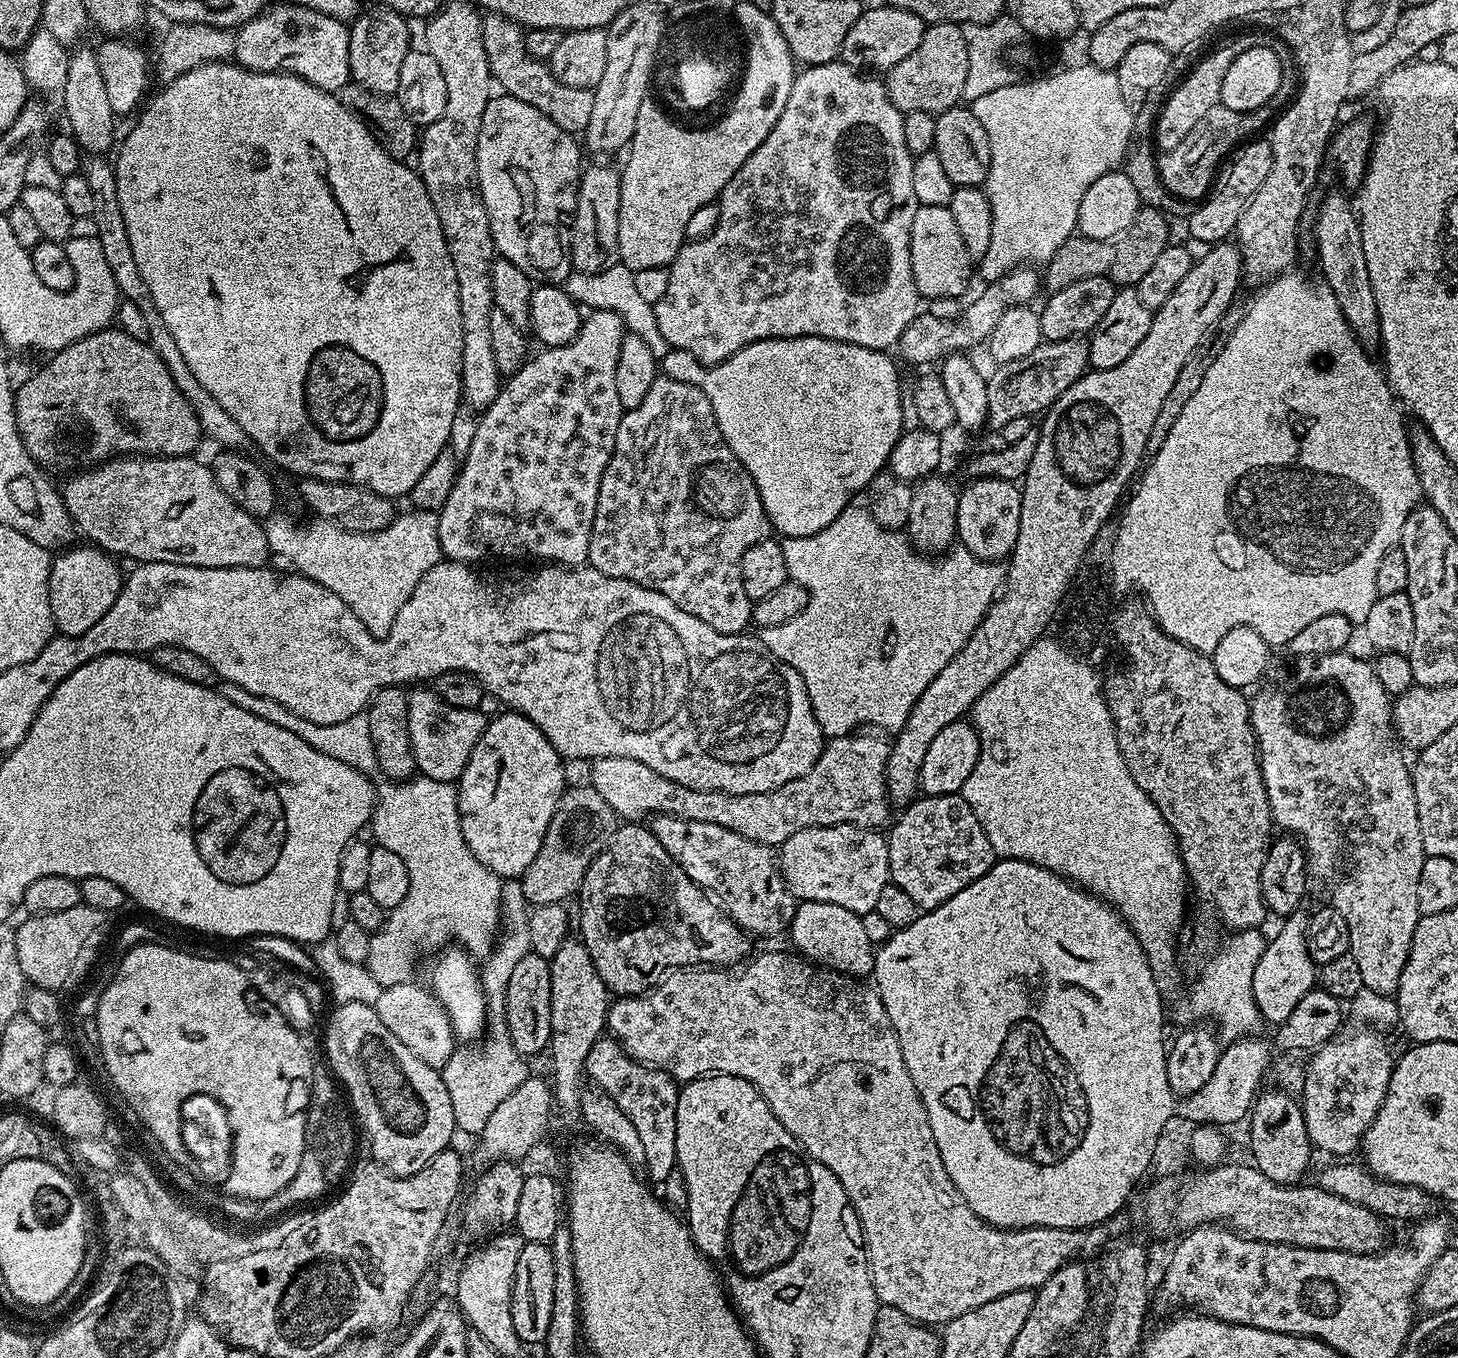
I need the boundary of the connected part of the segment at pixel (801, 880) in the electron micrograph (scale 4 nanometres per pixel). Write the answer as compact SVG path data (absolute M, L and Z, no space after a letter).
M831 824L798 830L778 848L778 863L788 889L797 901L813 900L842 906L862 917L876 910L882 886L890 883L888 841L874 828L857 824Z

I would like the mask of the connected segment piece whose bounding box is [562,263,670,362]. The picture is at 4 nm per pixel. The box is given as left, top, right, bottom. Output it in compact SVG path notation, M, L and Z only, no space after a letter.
M618 263L610 266L610 270L602 270L602 274L582 274L574 270L564 279L562 287L566 294L570 294L573 302L580 305L581 309L614 310L614 314L622 318L625 329L631 335L640 336L642 342L650 346L658 362L666 358L670 346L666 338L662 338L662 330L658 330L658 318L653 301L651 299L648 301L644 297L644 292L636 285L636 280L638 280L637 273L627 268L626 265Z

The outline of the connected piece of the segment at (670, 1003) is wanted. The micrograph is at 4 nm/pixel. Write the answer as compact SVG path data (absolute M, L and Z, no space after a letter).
M764 952L761 956L753 955L747 962L735 966L693 966L673 970L643 996L621 996L613 999L608 1005L607 1027L633 1060L647 1064L649 1068L661 1068L662 1071L669 1072L677 1082L697 1080L700 1076L737 1076L758 1089L762 1098L766 1098L778 1122L782 1122L782 1126L790 1130L790 1134L804 1147L804 1151L822 1162L822 1166L826 1166L836 1175L838 1182L842 1182L842 1190L846 1190L848 1200L856 1207L860 1219L864 1249L868 1252L868 1272L872 1276L876 1298L881 1304L895 1306L918 1324L943 1326L958 1318L958 1314L966 1314L966 1310L974 1310L978 1306L986 1306L986 1302L994 1302L994 1298L1002 1298L1002 1294L1010 1294L1014 1290L1038 1289L1055 1272L1062 1270L1062 1266L1084 1258L1080 1256L1099 1257L1104 1249L1109 1247L1107 1223L1091 1224L1088 1228L996 1228L978 1218L978 1214L970 1210L966 1198L962 1198L962 1190L958 1190L958 1186L950 1182L946 1166L942 1166L942 1154L938 1154L938 1142L934 1142L934 1130L930 1130L926 1106L910 1078L910 1070L906 1070L894 1026L886 1014L886 1006L882 1006L880 993L863 979L831 972L829 968L813 964L799 954L788 952Z

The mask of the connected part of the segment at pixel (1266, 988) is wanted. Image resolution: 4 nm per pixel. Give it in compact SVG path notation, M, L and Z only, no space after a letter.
M1297 910L1283 917L1276 937L1269 939L1262 950L1262 958L1258 958L1258 966L1254 966L1254 1002L1258 1006L1261 1017L1273 1026L1279 1026L1290 1018L1294 1006L1311 992L1318 984L1318 965L1310 958L1306 946L1305 930L1308 929L1309 913Z

